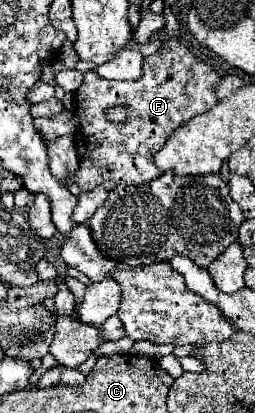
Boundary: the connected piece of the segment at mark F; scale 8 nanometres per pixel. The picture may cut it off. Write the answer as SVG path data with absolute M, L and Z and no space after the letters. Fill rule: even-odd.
M167 40L161 50L147 56L143 76L135 82L103 80L95 72L87 72L75 92L75 108L81 118L77 132L81 164L75 184L81 190L93 190L95 186L113 190L117 184L143 184L159 178L163 172L155 166L155 154L165 146L171 132L217 104L215 84L219 78L211 66L195 58L179 40ZM117 104L129 110L125 124L107 120L105 110Z

